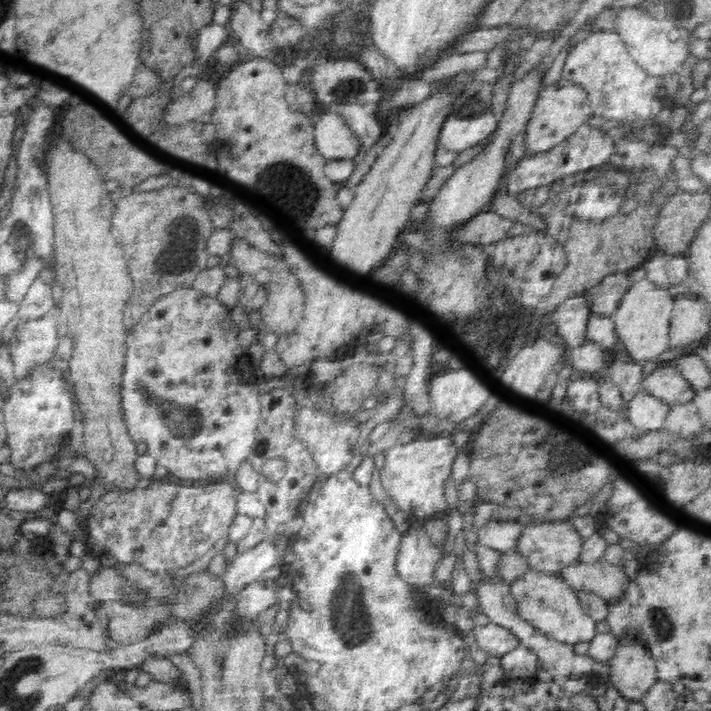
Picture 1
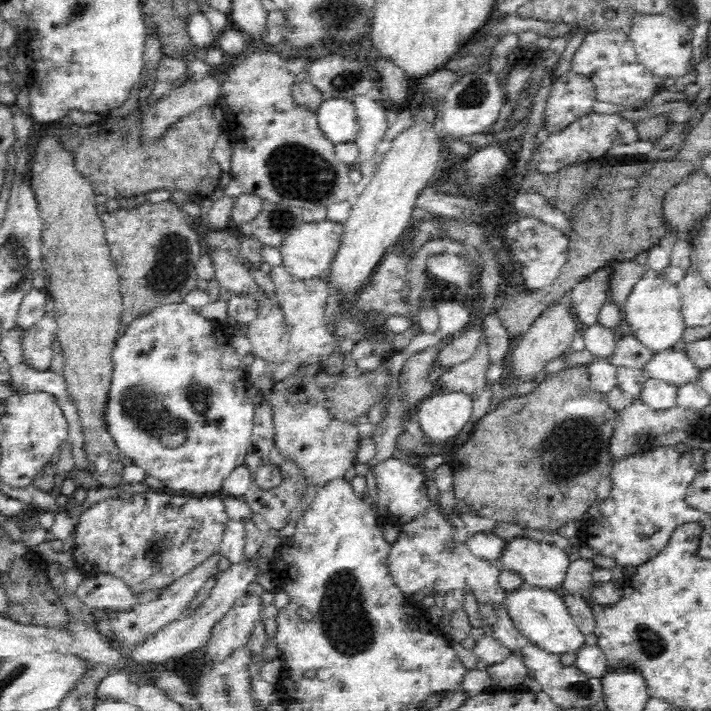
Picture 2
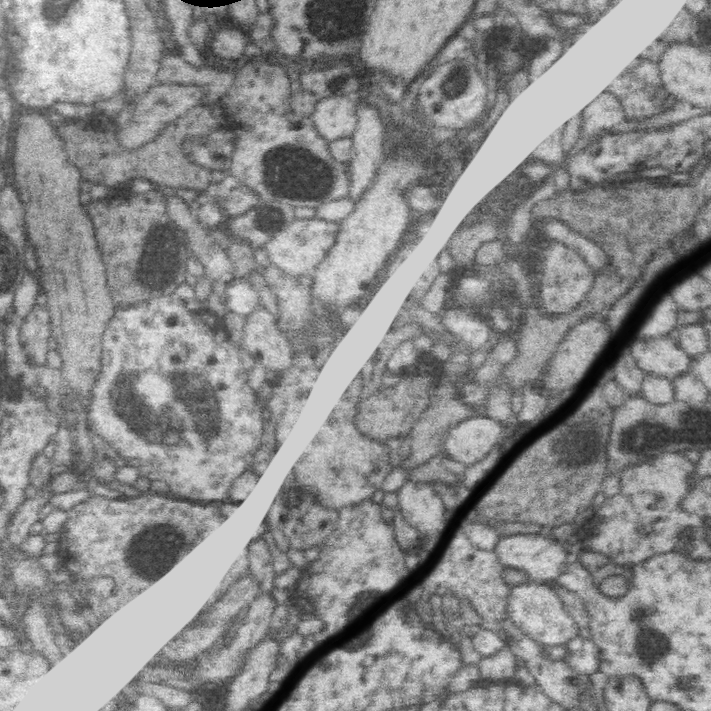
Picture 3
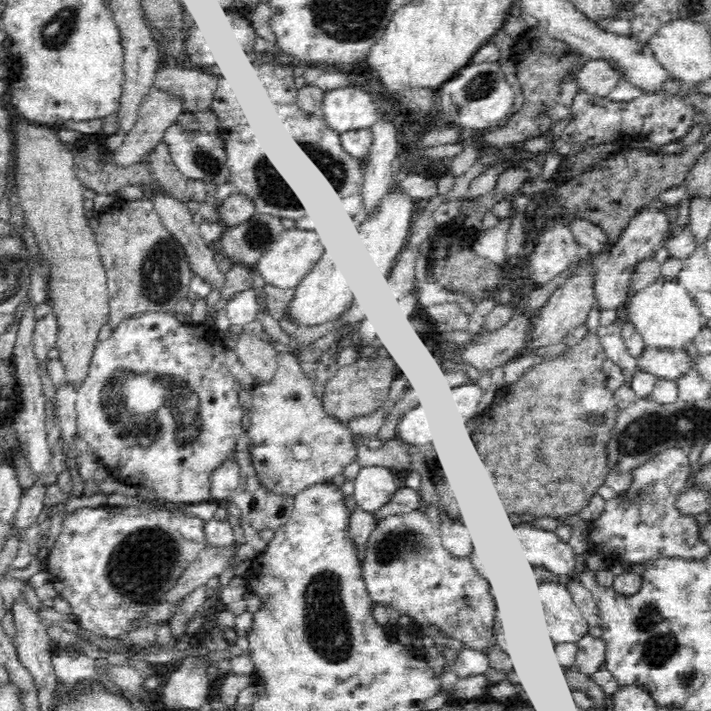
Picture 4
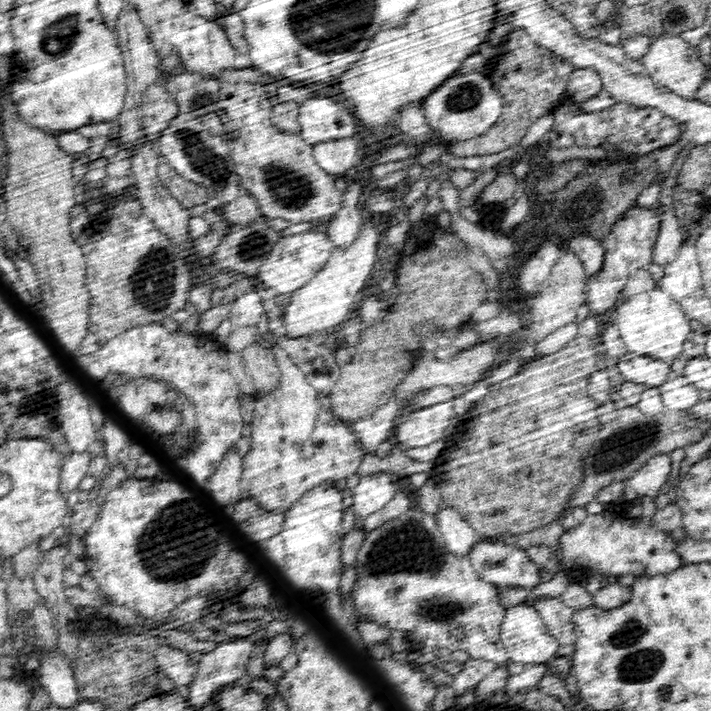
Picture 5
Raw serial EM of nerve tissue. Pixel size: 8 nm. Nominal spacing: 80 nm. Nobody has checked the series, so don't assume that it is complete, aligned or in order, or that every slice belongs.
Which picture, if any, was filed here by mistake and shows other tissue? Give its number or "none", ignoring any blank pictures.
none

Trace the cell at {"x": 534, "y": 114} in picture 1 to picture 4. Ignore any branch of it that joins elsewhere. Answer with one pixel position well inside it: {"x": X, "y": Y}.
{"x": 595, "y": 78}

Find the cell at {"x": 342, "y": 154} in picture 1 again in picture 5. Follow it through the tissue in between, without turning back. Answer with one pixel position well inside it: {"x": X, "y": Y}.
{"x": 322, "y": 120}

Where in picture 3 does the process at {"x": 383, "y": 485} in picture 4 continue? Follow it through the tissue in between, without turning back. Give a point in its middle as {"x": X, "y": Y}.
{"x": 423, "y": 508}

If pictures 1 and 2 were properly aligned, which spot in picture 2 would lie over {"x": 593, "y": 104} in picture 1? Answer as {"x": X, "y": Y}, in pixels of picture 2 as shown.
{"x": 598, "y": 97}

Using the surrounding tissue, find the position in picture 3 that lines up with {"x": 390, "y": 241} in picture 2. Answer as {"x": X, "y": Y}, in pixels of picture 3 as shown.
{"x": 391, "y": 244}

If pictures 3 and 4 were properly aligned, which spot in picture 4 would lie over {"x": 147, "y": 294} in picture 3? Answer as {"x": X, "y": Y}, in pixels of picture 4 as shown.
{"x": 148, "y": 306}

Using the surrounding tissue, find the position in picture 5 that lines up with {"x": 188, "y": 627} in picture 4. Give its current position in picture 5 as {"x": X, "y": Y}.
{"x": 228, "y": 598}

